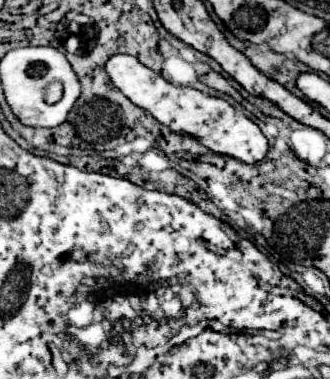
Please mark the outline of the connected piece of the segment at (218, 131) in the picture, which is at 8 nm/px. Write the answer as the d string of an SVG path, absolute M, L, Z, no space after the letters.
M116 54L106 62L106 70L114 86L136 106L150 112L160 124L168 126L176 134L190 134L198 138L206 148L238 158L246 164L256 164L268 154L268 140L248 116L236 112L226 100L204 96L188 86L174 86L158 72L146 68L138 58L128 54Z

